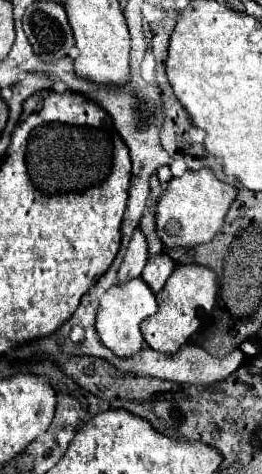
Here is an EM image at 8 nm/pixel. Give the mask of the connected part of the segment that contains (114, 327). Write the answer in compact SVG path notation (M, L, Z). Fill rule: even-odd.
M135 277L135 279L125 281L125 283L115 283L111 289L107 289L107 295L103 295L101 301L99 301L97 323L95 323L99 339L115 355L131 357L137 351L141 351L141 347L145 345L145 339L143 339L141 331L139 331L139 323L145 317L153 315L155 311L157 311L155 293L151 291L149 285L145 285L145 281L141 277Z

